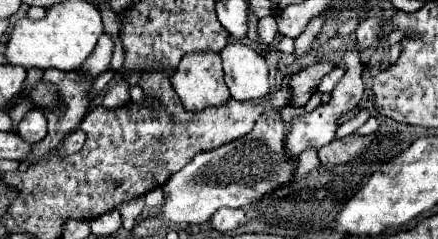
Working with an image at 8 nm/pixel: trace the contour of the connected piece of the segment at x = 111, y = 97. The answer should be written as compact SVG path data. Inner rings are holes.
M127 79L117 81L103 97L103 107L115 109L115 107L123 107L129 103L129 83Z

